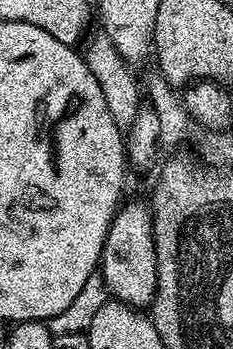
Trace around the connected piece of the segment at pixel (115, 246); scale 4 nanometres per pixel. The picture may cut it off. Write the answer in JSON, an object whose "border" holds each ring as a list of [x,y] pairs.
{"border":[[[123,202],[110,222],[104,241],[100,274],[106,283],[109,294],[117,302],[126,303],[139,309],[149,308],[154,301],[156,285],[156,249],[154,248],[154,226],[150,208],[145,202]]]}

